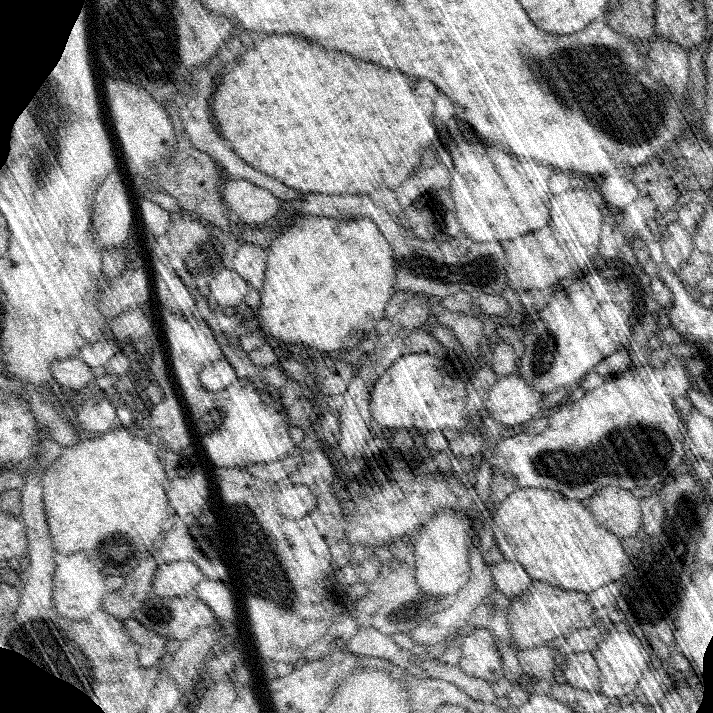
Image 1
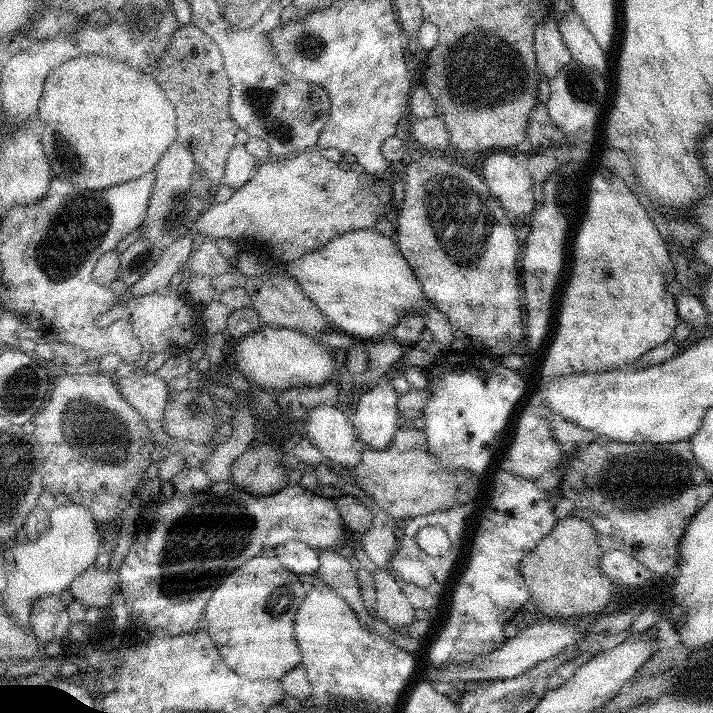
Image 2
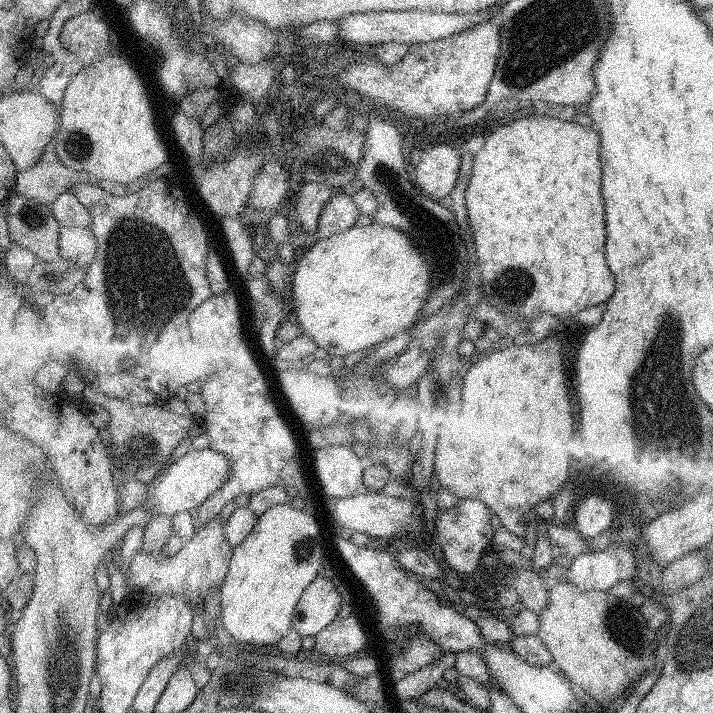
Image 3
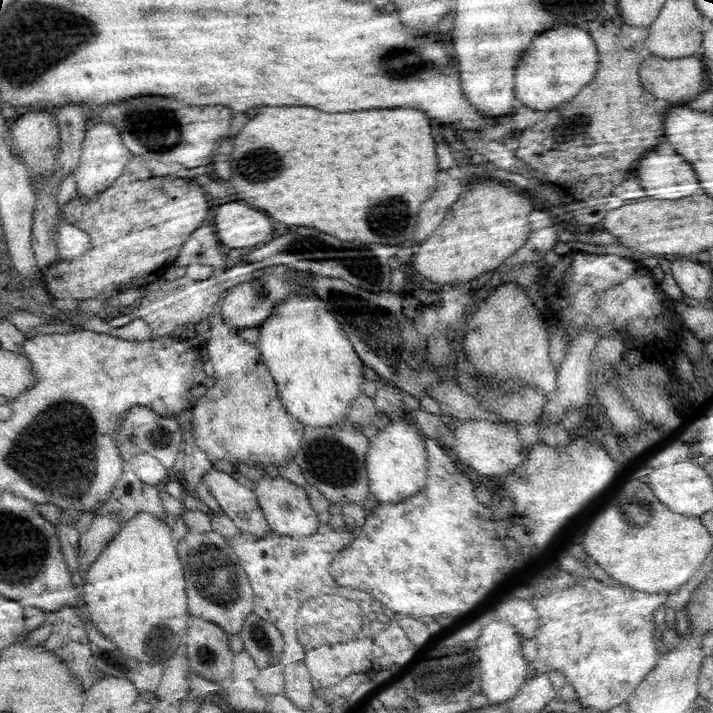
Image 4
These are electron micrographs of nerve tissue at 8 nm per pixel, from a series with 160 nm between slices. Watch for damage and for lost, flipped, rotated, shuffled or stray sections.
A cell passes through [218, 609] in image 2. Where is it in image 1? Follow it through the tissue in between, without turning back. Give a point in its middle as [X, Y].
[555, 536]

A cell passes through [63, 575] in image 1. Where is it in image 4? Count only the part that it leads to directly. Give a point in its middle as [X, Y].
[108, 702]

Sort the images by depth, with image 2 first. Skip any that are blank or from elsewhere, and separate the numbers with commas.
2, 4, 3, 1

